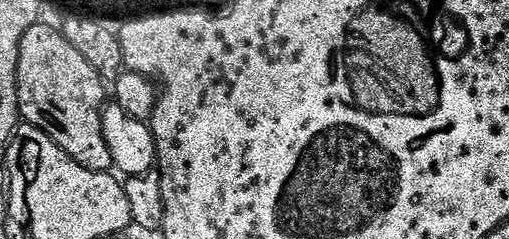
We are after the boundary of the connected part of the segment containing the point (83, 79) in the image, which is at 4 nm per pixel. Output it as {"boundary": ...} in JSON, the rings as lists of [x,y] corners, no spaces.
{"boundary":[[[38,23],[21,36],[17,56],[17,107],[24,124],[46,133],[75,163],[100,173],[113,169],[101,122],[101,110],[106,104],[106,82],[54,26],[52,29]]]}

